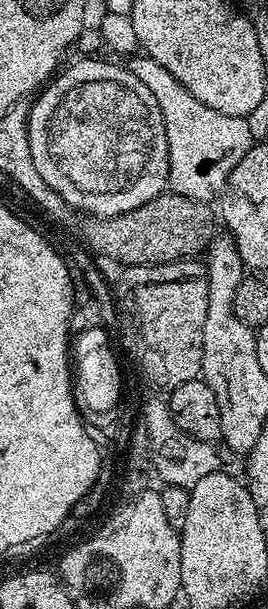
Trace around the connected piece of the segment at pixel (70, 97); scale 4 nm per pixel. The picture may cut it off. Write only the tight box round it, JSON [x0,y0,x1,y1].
[29,59,169,217]

